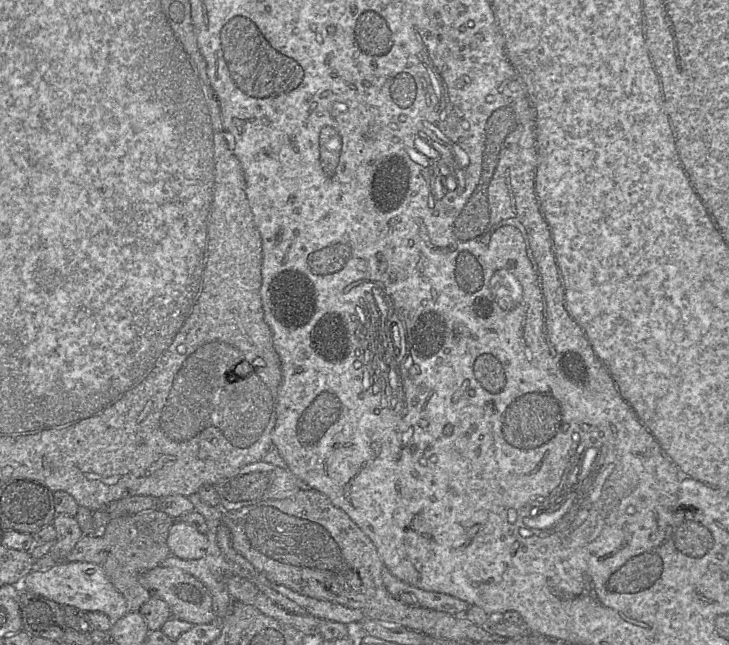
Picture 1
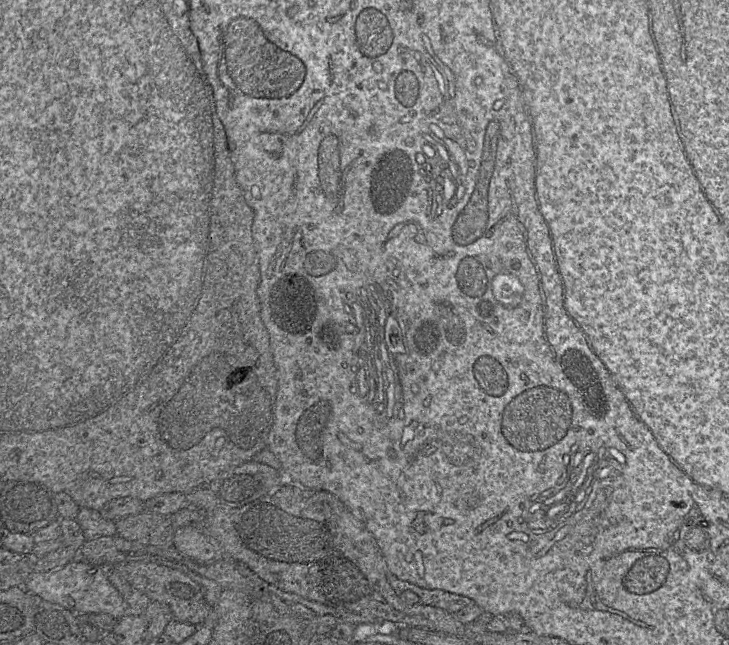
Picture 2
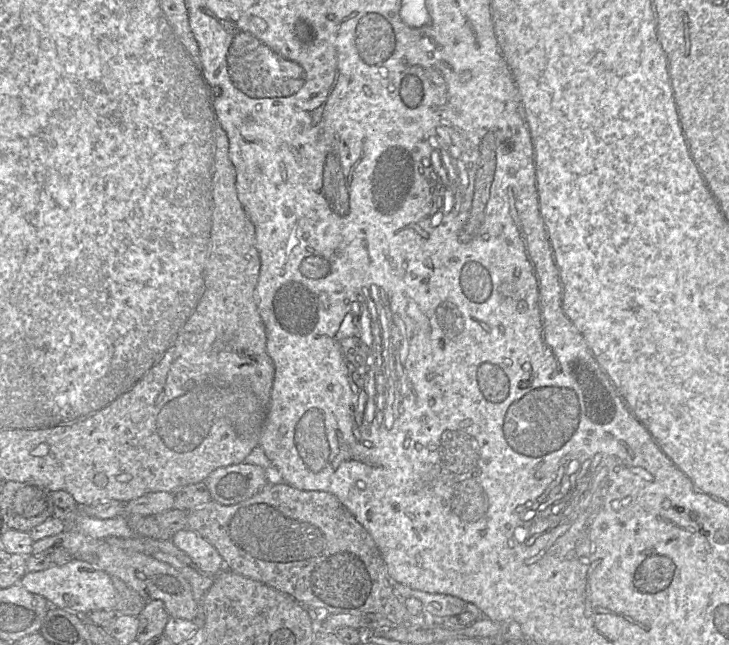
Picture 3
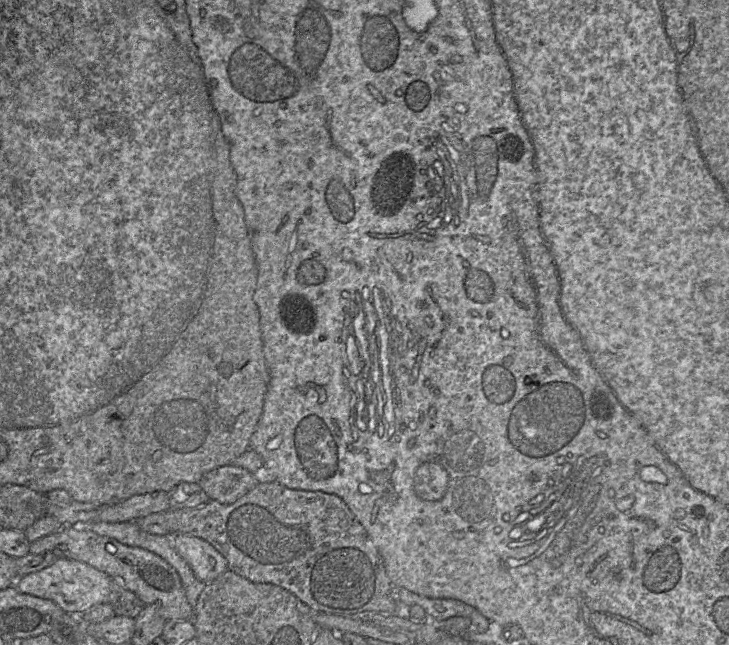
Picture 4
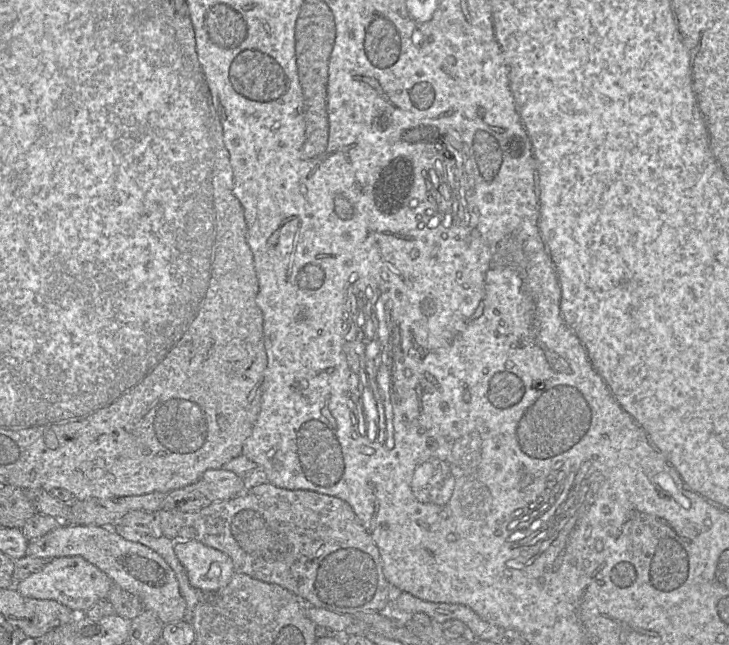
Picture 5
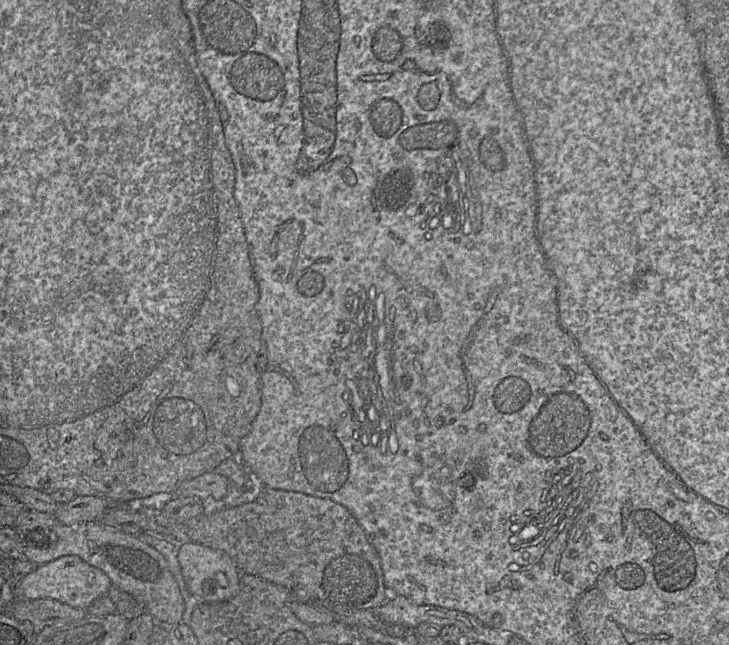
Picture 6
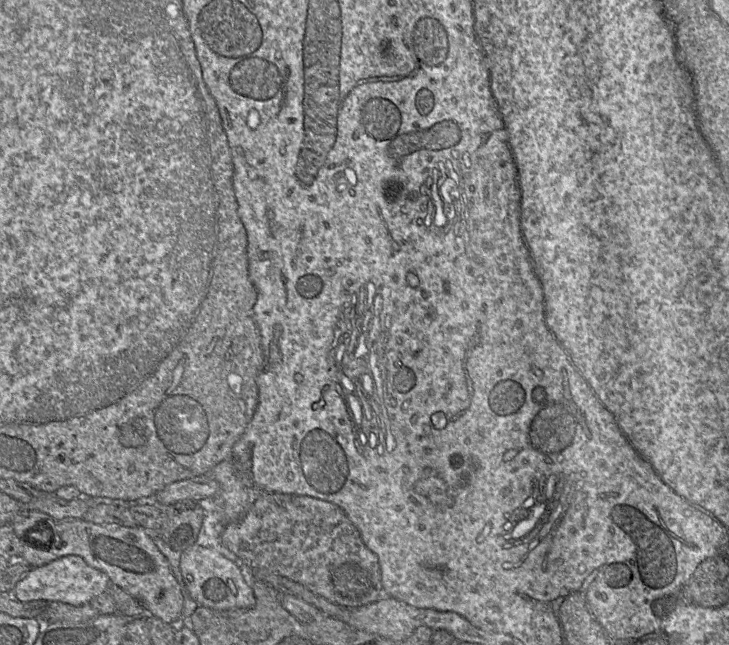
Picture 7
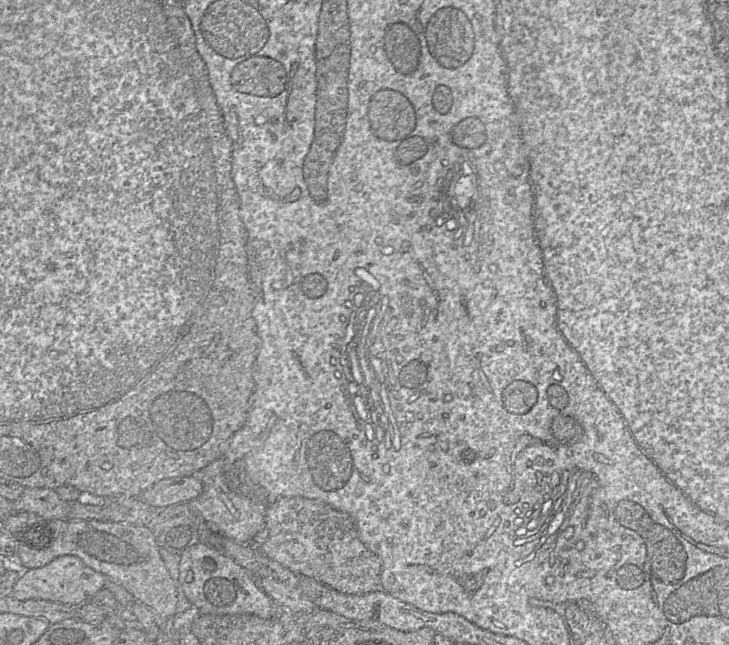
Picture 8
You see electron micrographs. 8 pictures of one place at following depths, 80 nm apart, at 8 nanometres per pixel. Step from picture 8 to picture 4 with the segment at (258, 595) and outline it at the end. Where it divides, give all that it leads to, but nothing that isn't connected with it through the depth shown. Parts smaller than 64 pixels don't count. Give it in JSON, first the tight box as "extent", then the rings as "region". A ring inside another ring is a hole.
{"extent":[171,534,228,584],"region":[[[187,534],[171,536],[176,551],[189,564],[197,579],[205,584],[228,569],[227,560],[207,541]]]}

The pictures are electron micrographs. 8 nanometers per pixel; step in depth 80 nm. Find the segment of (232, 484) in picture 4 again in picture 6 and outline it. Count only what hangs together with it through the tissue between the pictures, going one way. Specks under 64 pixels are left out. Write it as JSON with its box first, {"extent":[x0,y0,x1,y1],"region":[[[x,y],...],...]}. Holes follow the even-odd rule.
{"extent":[173,471,228,501],"region":[[[211,471],[184,481],[173,495],[212,498],[218,501],[225,497],[228,485],[228,479],[225,476]]]}

